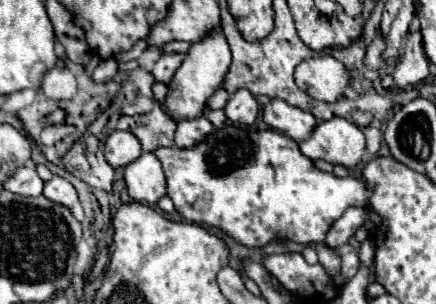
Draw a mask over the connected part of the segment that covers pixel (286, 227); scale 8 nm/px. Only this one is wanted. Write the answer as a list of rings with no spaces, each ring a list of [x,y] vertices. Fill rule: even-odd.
[[[227,124],[221,130],[211,132],[201,144],[193,148],[157,148],[155,156],[163,164],[167,178],[167,196],[173,200],[175,210],[193,224],[215,226],[223,230],[223,234],[237,240],[241,246],[263,248],[273,240],[289,240],[295,244],[315,244],[323,242],[331,224],[349,208],[349,206],[367,206],[371,198],[371,188],[357,174],[347,174],[343,178],[321,172],[313,160],[301,154],[295,140],[289,136],[269,130],[259,136],[247,126]]]

